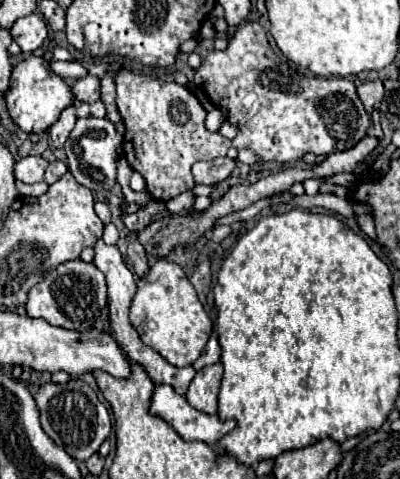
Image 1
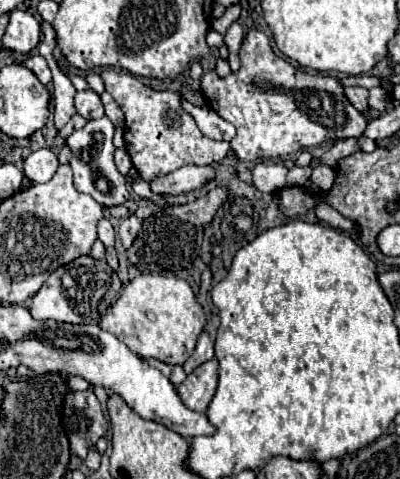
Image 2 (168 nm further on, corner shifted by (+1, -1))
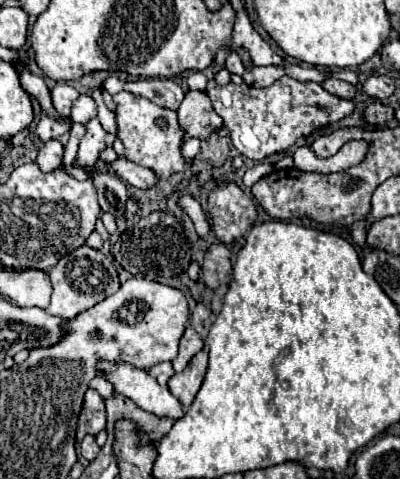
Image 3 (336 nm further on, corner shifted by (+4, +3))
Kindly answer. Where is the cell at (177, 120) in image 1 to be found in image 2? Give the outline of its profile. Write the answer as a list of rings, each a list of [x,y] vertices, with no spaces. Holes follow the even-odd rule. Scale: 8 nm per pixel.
[[[103,72],[103,82],[107,92],[115,98],[125,114],[125,144],[133,160],[135,170],[151,182],[159,174],[169,174],[185,164],[207,166],[225,158],[231,148],[229,142],[215,142],[201,134],[195,120],[181,110],[179,92],[173,90],[153,90],[133,78],[129,72]]]

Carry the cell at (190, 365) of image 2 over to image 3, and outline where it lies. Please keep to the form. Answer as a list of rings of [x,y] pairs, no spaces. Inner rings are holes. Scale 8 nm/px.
[[[192,324],[186,326],[186,332],[180,340],[180,352],[178,356],[172,360],[172,366],[176,372],[182,372],[186,368],[186,364],[192,360],[192,356],[196,356],[200,350],[204,348],[202,338],[196,334],[196,330],[192,328]]]

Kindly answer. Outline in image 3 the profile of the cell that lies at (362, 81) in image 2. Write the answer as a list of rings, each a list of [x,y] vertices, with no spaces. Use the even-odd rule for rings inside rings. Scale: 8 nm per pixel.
[[[286,66],[284,68],[286,74],[302,80],[302,82],[324,82],[328,78],[332,78],[330,72],[326,70],[318,70],[318,68],[300,68],[300,66]]]

